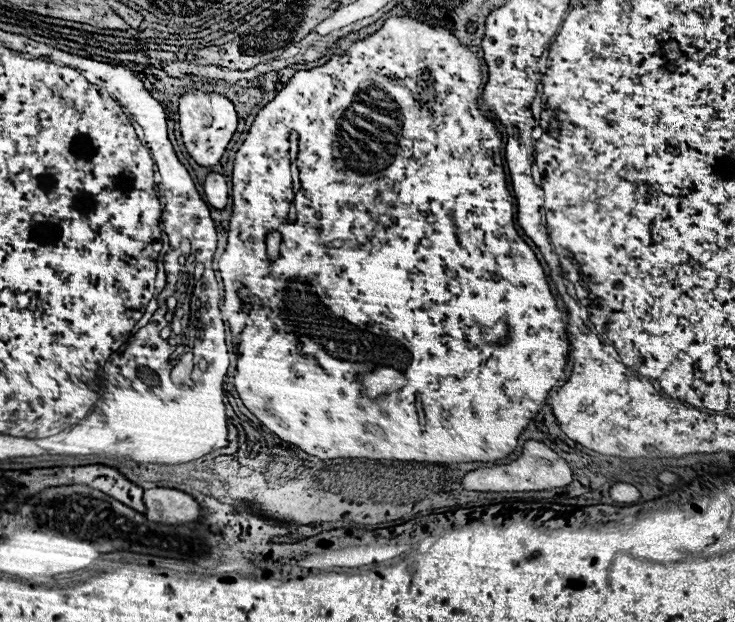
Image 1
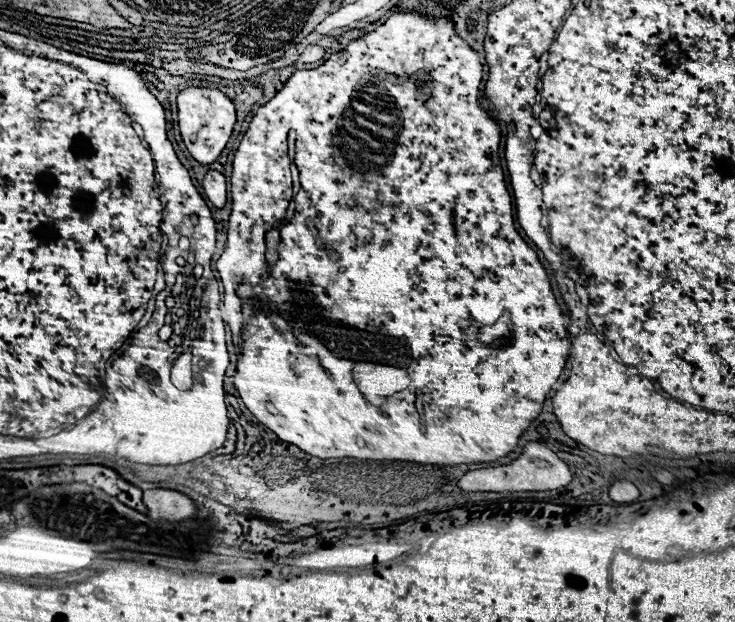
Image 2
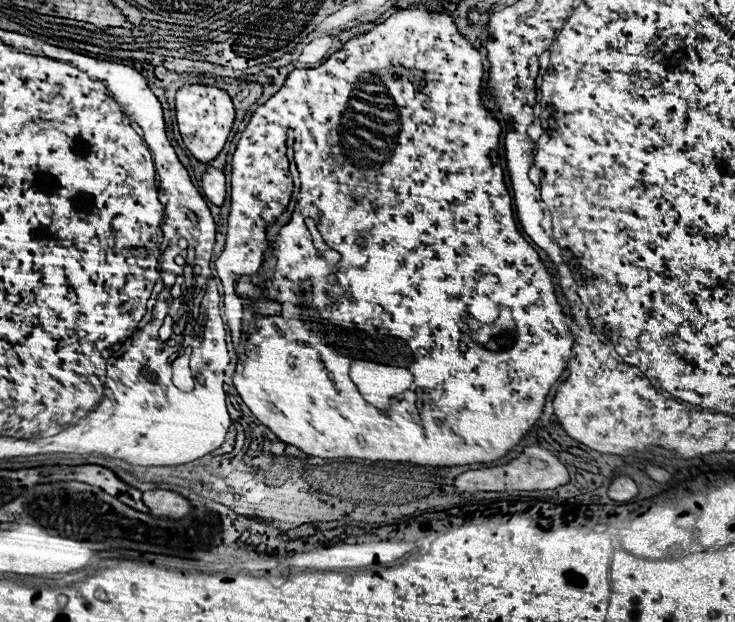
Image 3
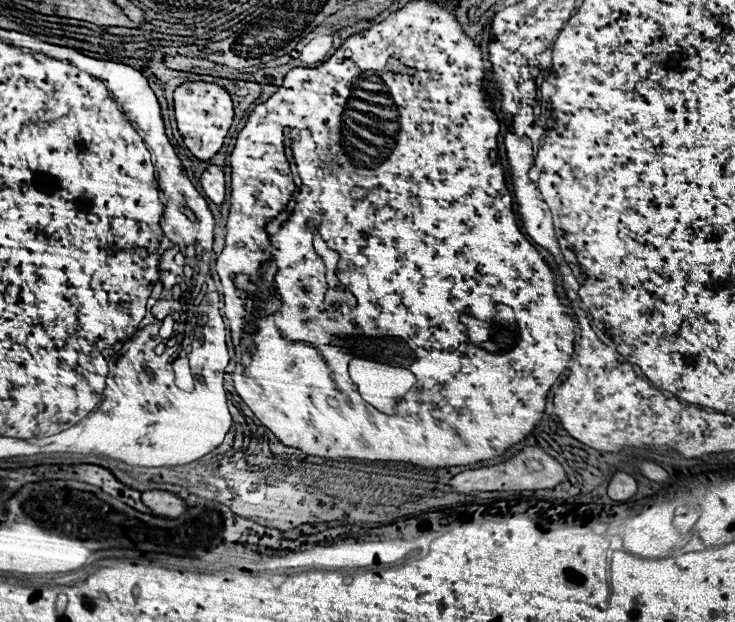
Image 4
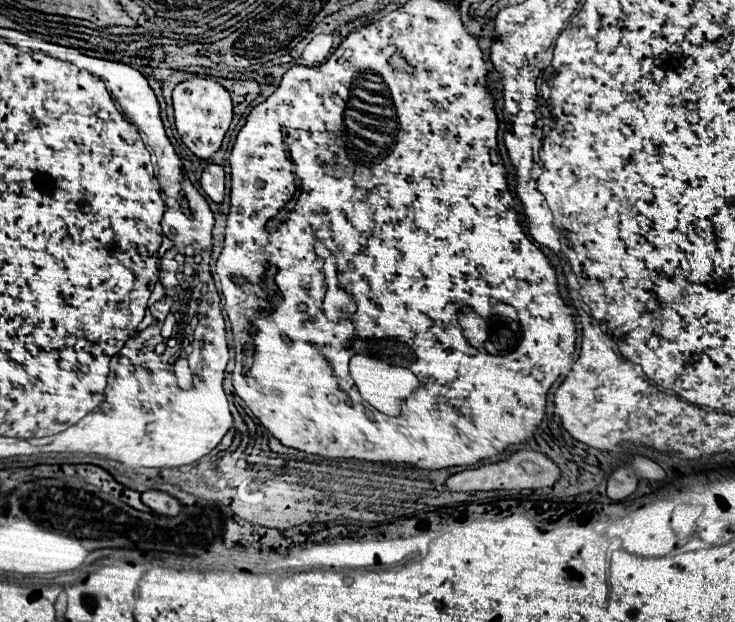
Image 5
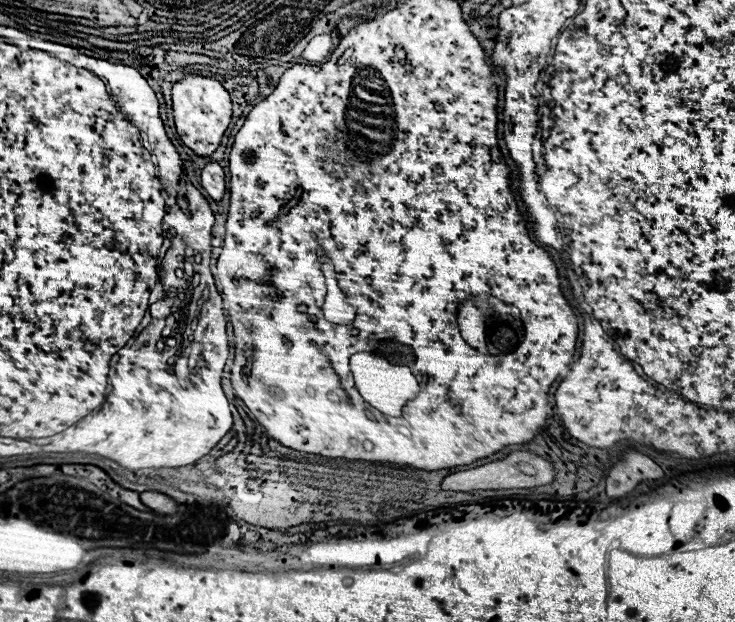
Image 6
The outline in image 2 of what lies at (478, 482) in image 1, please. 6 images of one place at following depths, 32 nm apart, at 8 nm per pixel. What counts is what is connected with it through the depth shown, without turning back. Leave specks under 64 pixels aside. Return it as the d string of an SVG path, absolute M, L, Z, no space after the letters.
M530 442L524 446L524 452L520 458L516 458L510 464L496 466L496 468L482 468L482 470L470 470L458 480L458 488L466 492L536 492L536 490L556 490L560 486L570 484L572 474L568 466L546 446L540 442Z

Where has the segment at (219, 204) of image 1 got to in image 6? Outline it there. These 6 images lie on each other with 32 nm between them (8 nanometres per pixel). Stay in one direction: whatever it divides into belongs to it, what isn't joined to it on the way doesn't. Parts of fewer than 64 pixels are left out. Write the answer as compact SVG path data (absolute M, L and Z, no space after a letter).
M208 162L202 170L202 186L204 190L214 198L220 200L224 190L226 190L226 176L224 176L224 168L218 162Z

